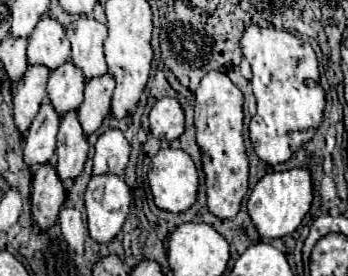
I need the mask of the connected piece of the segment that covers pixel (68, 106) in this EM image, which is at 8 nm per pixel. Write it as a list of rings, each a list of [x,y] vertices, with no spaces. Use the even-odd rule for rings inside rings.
[[[66,62],[60,70],[54,70],[48,80],[48,100],[54,106],[56,114],[64,118],[68,112],[78,110],[84,96],[84,78],[80,78],[80,70]]]

